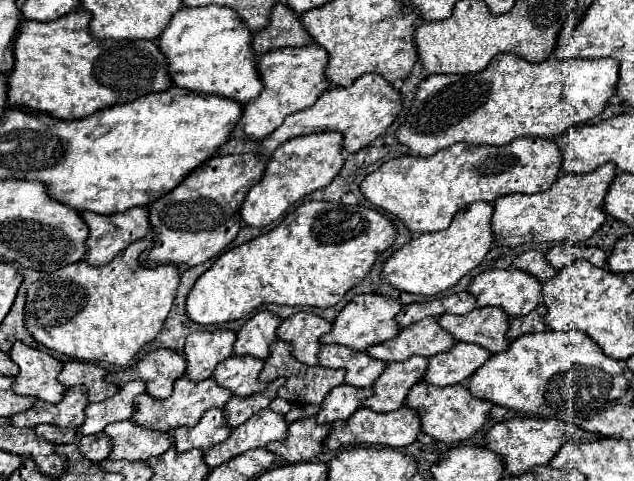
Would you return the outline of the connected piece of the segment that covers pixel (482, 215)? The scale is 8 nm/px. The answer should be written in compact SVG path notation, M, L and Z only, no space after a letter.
M473 203L467 209L461 209L453 223L437 233L425 233L413 237L407 245L395 251L387 263L383 265L383 279L407 293L415 295L437 295L449 287L453 287L463 275L473 271L483 257L489 253L495 235L491 231L493 205L491 203Z

